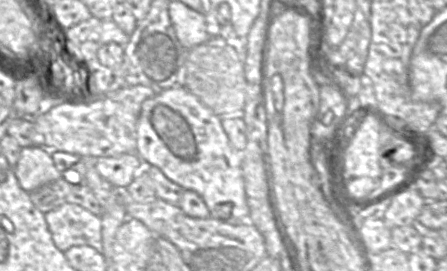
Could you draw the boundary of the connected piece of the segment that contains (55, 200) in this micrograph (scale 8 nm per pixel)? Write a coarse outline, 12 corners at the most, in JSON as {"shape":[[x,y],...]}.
{"shape":[[62,177],[32,191],[44,214],[63,204],[96,216],[102,207],[86,184]]}

